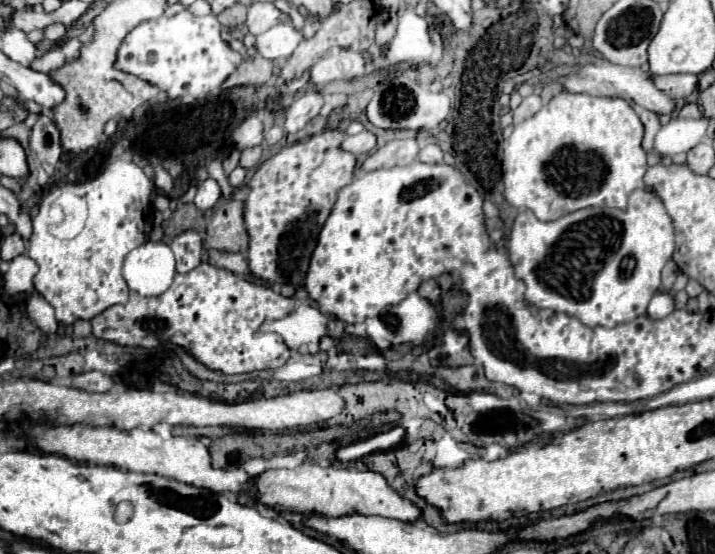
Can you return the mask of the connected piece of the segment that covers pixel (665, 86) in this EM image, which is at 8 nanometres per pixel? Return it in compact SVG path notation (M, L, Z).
M653 75L655 87L665 91L671 99L685 99L697 87L695 75Z

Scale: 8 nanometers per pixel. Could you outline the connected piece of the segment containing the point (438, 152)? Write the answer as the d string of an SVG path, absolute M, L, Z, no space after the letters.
M429 143L429 145L425 145L421 149L419 159L423 163L441 163L443 161L443 149L439 145L435 145L435 143Z

